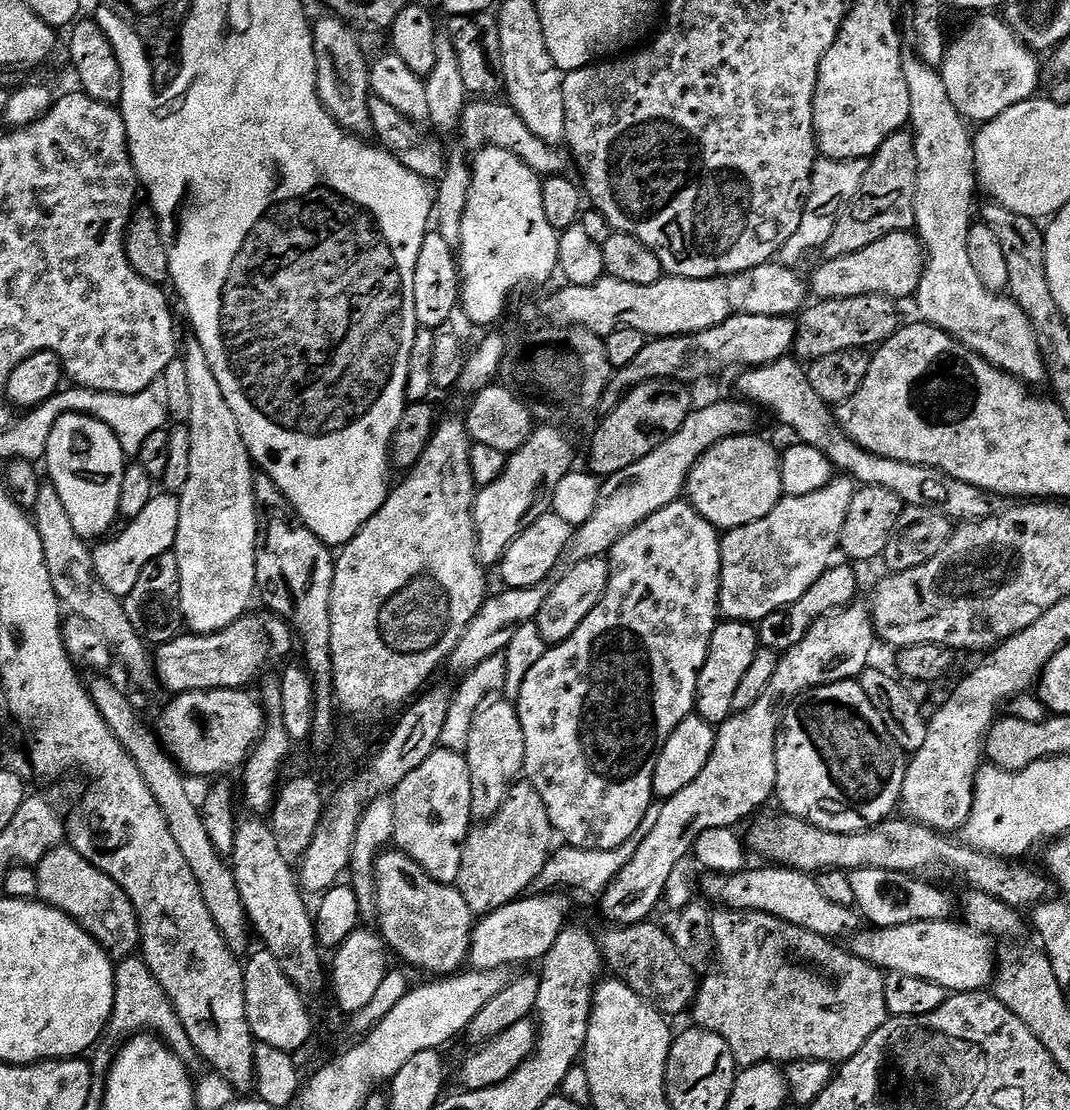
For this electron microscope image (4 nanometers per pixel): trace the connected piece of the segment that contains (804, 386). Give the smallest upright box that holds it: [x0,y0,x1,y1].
[736,355,993,524]

